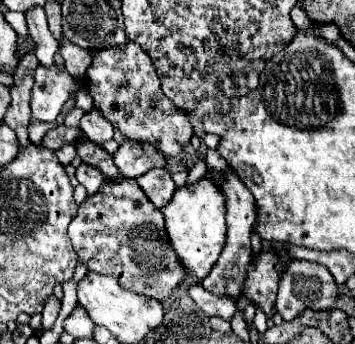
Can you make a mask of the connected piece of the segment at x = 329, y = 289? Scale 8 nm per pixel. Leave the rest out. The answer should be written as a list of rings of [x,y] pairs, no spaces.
[[[292,259],[280,281],[280,289],[278,289],[278,297],[276,297],[276,311],[282,315],[284,321],[292,321],[292,319],[296,319],[296,315],[304,313],[306,309],[312,309],[312,311],[332,309],[336,295],[338,295],[338,287],[334,283],[334,277],[330,275],[330,271],[324,265]]]

